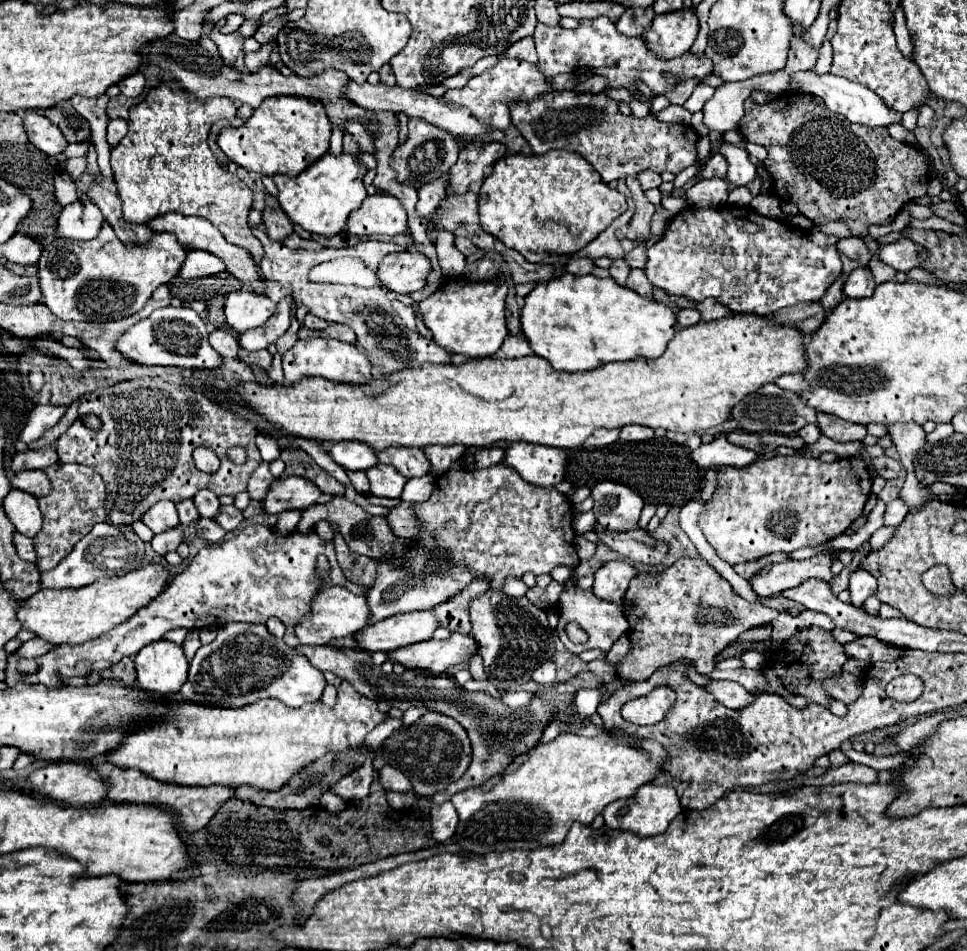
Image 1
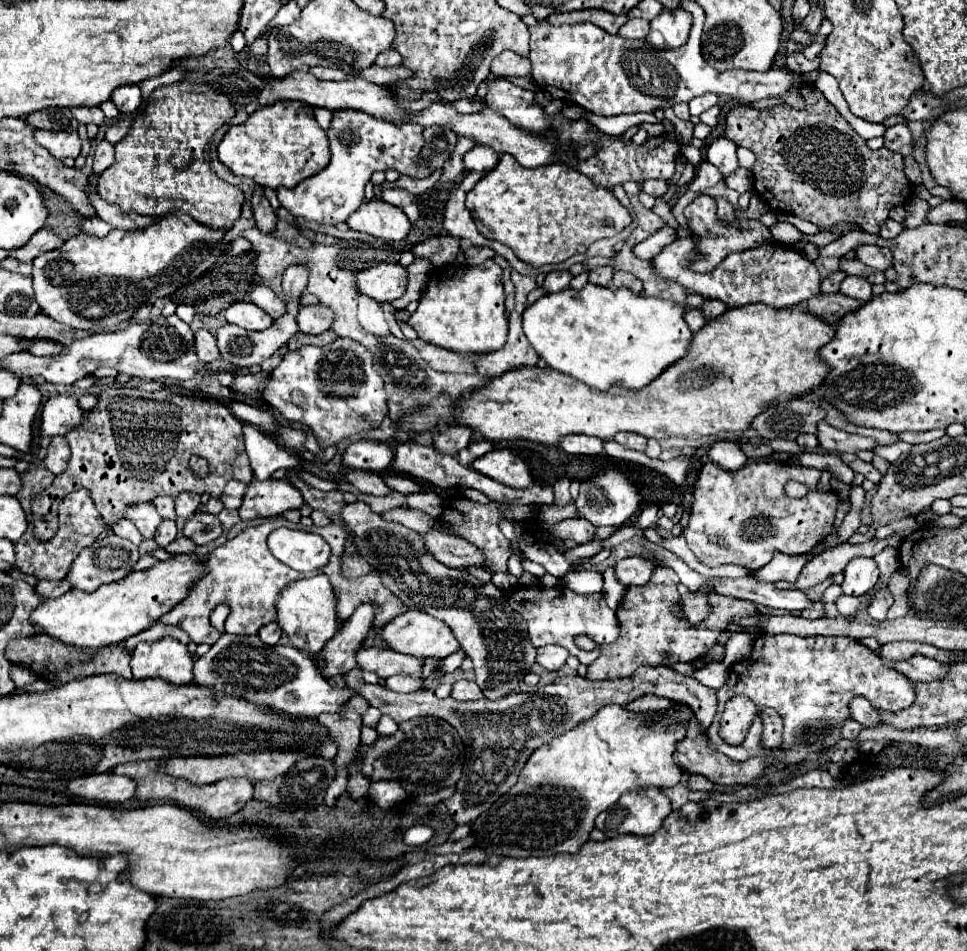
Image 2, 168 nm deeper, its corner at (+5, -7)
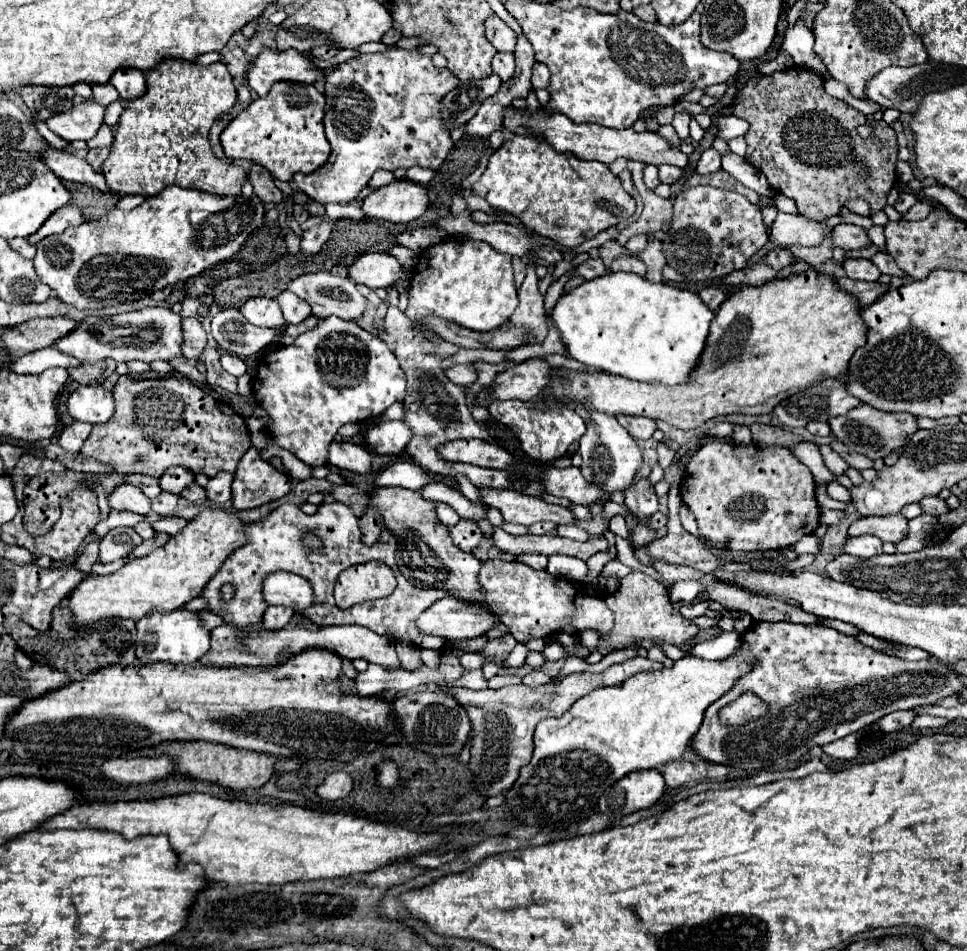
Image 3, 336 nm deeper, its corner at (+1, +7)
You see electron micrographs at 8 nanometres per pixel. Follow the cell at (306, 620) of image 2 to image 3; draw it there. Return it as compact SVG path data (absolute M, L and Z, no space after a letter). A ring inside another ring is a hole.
M273 572L263 580L263 598L267 604L281 604L299 612L313 604L313 590L297 574Z

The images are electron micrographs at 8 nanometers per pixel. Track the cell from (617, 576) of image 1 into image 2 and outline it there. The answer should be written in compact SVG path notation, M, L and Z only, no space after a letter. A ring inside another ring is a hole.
M625 558L621 562L617 562L613 566L615 570L615 576L617 580L623 584L623 586L633 586L633 584L647 584L649 578L651 578L651 572L653 572L653 564L643 560L643 558Z

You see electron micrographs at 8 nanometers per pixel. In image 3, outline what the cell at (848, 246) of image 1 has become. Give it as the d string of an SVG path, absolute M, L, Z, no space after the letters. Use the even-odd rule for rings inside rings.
M877 252L873 258L871 258L873 264L877 264L877 268L883 272L883 274L889 274L889 276L899 276L901 280L907 278L907 274L895 266L895 260L891 260L891 256L887 252Z

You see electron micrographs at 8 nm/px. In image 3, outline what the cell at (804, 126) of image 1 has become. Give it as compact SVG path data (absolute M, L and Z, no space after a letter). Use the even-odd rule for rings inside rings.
M793 66L781 72L773 72L771 76L759 74L755 78L749 78L739 92L733 114L751 124L745 134L745 140L749 144L745 158L767 176L767 182L775 192L791 198L797 204L797 212L801 216L809 220L825 222L831 216L837 216L843 204L853 198L865 198L871 206L871 212L879 212L887 204L887 194L897 180L895 176L897 138L893 128L885 120L875 120L871 124L873 126L871 136L861 138L857 126L867 124L865 114L829 96L823 88L823 78L817 76L815 72ZM859 160L867 162L871 168L865 178L859 176L857 172Z

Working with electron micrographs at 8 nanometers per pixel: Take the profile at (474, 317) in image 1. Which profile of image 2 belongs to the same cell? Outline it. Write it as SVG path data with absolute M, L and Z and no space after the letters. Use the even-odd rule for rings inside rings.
M487 260L477 266L449 266L433 268L419 308L411 314L409 324L417 330L419 338L439 348L461 354L487 354L499 350L507 340L505 294L501 282L501 266Z

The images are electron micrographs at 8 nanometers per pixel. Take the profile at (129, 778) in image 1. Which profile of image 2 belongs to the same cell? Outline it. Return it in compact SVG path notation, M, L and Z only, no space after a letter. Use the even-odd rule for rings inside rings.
M157 760L125 762L125 764L115 766L113 774L123 774L137 782L137 790L133 796L135 800L143 800L143 802L145 800L171 800L177 806L183 806L191 812L199 812L209 822L217 822L217 820L233 816L237 810L241 810L245 806L247 800L251 800L251 794L253 794L253 782L247 778L227 778L227 780L219 780L219 782L207 784L207 786L193 786L183 778L175 778L169 774L157 772Z

